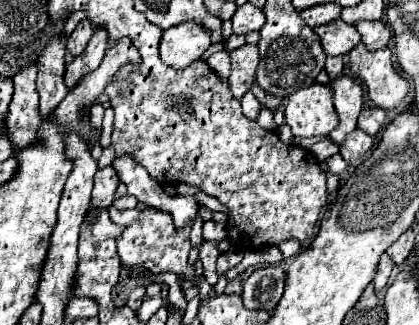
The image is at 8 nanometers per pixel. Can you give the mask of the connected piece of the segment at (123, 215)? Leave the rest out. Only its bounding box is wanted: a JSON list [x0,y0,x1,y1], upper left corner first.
[110,206,138,226]

